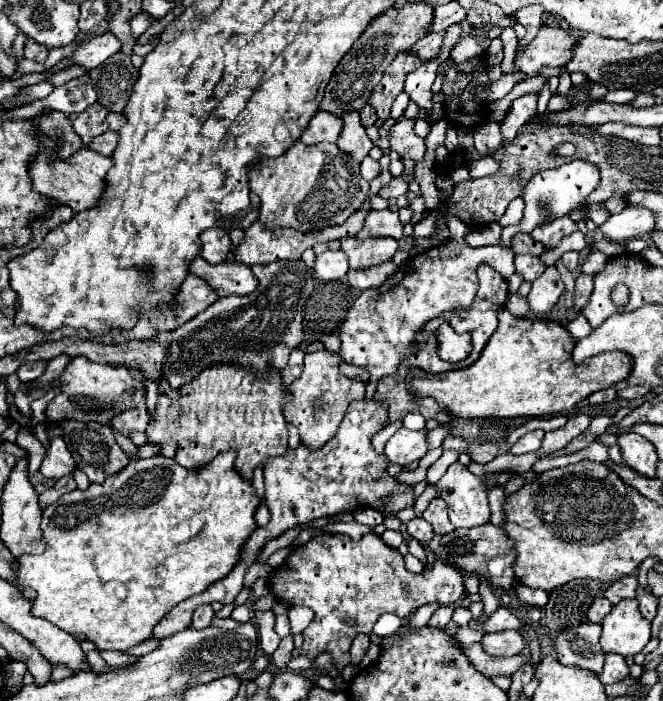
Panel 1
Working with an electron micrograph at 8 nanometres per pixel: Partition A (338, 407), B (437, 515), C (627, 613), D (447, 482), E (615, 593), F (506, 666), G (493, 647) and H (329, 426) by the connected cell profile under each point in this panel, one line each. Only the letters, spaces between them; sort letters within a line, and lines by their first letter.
A H
B
C
D
E
F
G

